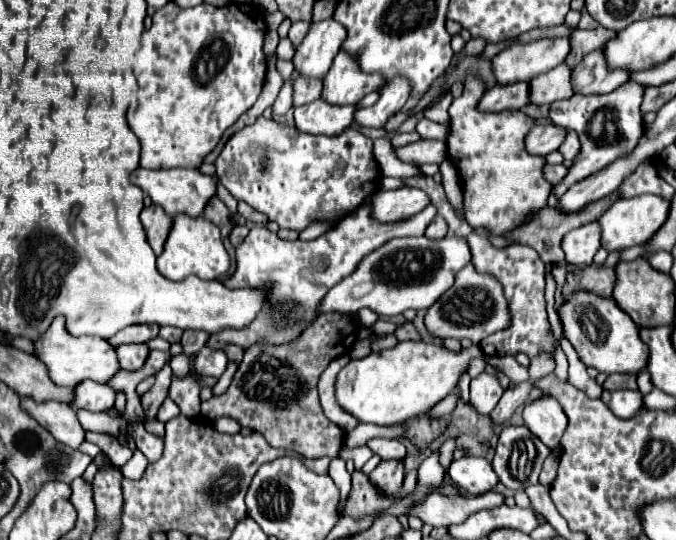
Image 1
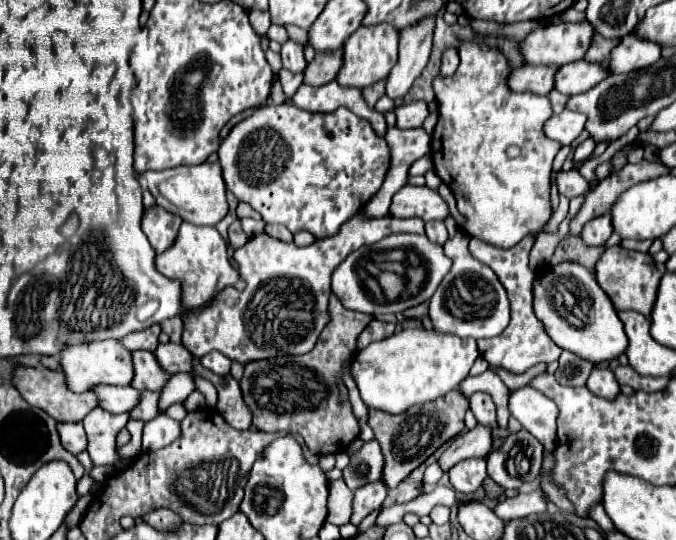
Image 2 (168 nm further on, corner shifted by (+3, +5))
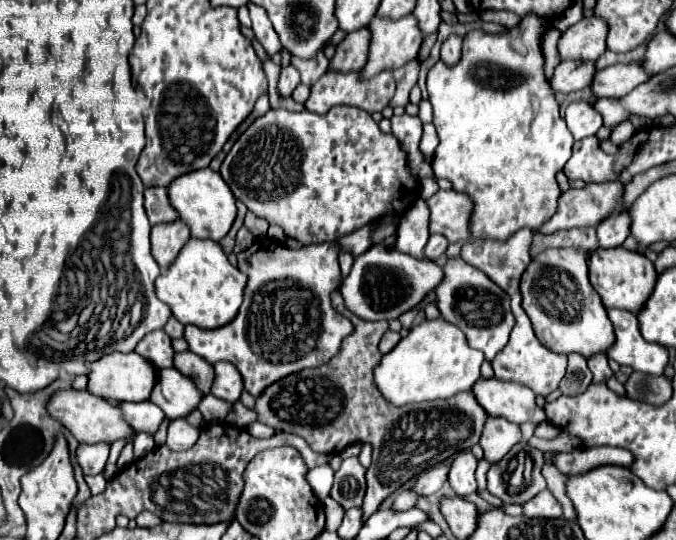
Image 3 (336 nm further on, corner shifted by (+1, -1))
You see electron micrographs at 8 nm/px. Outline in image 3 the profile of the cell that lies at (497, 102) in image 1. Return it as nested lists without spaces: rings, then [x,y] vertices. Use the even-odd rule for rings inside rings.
[[[561,62],[555,68],[549,84],[555,94],[559,94],[559,92],[569,94],[569,92],[587,88],[593,74],[595,74],[593,62]]]

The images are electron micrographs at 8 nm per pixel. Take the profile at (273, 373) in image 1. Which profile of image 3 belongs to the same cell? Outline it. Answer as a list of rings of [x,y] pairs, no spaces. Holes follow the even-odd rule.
[[[339,290],[331,294],[333,308],[353,322],[353,334],[343,338],[339,352],[317,368],[305,368],[275,384],[269,384],[255,400],[257,420],[275,430],[301,436],[319,454],[339,454],[355,442],[371,442],[371,488],[363,500],[363,520],[367,520],[381,502],[399,490],[417,474],[449,460],[455,452],[467,450],[479,442],[487,412],[475,400],[473,392],[437,400],[437,406],[403,406],[395,408],[383,400],[373,386],[371,370],[381,360],[377,344],[387,330],[387,322],[367,322],[351,314]],[[347,396],[347,400],[345,400]],[[395,422],[395,430],[393,430]]]

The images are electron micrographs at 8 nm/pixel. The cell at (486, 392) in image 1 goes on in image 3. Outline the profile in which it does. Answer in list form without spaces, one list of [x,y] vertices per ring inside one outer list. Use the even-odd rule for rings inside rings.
[[[487,416],[487,424],[483,426],[483,436],[481,436],[479,444],[481,444],[487,460],[491,464],[495,464],[519,440],[521,440],[521,430],[517,424],[511,424],[505,418]]]

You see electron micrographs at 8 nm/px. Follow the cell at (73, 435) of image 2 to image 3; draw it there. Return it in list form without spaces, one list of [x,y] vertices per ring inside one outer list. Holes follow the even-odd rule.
[[[79,444],[77,462],[83,468],[83,474],[99,474],[109,458],[109,444]]]

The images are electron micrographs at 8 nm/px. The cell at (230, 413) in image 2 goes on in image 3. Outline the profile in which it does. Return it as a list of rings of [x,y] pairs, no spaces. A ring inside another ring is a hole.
[[[251,422],[251,424],[247,424],[247,432],[249,432],[251,436],[255,436],[255,438],[269,438],[275,430],[269,428],[269,426],[265,426],[265,424]]]

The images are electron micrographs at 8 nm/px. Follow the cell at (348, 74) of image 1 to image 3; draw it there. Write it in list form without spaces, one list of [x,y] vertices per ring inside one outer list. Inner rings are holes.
[[[413,14],[399,20],[373,18],[369,24],[371,44],[365,68],[359,70],[361,78],[373,78],[385,70],[397,70],[409,60],[417,58],[421,46],[421,32]]]

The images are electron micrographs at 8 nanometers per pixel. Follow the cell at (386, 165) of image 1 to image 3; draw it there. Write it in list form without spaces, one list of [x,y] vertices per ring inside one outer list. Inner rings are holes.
[[[325,72],[311,86],[311,94],[305,102],[305,110],[315,112],[315,114],[327,114],[333,106],[347,104],[347,106],[355,106],[355,108],[361,108],[361,110],[373,114],[373,112],[381,112],[389,104],[389,100],[393,98],[393,92],[395,92],[395,80],[393,80],[391,72],[381,72],[371,80],[359,80],[357,72],[351,72],[351,74]]]

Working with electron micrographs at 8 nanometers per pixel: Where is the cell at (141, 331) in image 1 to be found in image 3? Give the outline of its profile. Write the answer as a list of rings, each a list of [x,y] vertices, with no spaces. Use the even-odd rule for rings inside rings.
[[[155,330],[155,332],[147,334],[135,346],[135,352],[141,354],[145,360],[149,360],[157,368],[169,368],[169,366],[173,366],[171,338],[163,330]]]

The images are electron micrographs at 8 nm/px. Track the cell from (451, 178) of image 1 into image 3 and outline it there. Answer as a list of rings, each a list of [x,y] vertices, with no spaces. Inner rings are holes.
[[[459,256],[449,258],[447,264],[443,266],[443,272],[445,272],[445,280],[435,290],[441,318],[461,328],[463,334],[467,336],[467,344],[471,344],[471,348],[481,350],[485,354],[485,360],[495,358],[495,354],[503,350],[503,346],[507,344],[509,332],[515,324],[509,308],[507,292],[503,292],[481,270],[463,262]]]

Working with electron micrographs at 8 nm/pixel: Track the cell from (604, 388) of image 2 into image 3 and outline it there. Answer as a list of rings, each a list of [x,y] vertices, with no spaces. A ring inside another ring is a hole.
[[[593,356],[587,362],[589,362],[589,370],[593,372],[593,382],[595,384],[597,382],[607,382],[613,376],[613,372],[607,364],[607,356]]]

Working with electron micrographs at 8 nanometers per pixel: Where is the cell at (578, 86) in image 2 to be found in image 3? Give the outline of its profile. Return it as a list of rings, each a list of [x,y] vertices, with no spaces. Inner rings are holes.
[[[641,62],[613,64],[609,68],[597,70],[591,80],[591,94],[595,98],[619,98],[631,92],[635,86],[649,80],[649,74],[641,68]]]

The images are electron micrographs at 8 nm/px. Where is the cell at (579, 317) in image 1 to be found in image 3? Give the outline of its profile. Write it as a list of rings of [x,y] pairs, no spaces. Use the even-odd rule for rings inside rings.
[[[575,248],[545,250],[531,260],[521,278],[523,310],[531,318],[535,336],[543,346],[557,354],[579,352],[583,358],[605,354],[615,344],[615,332],[605,306],[591,288],[587,254]]]

